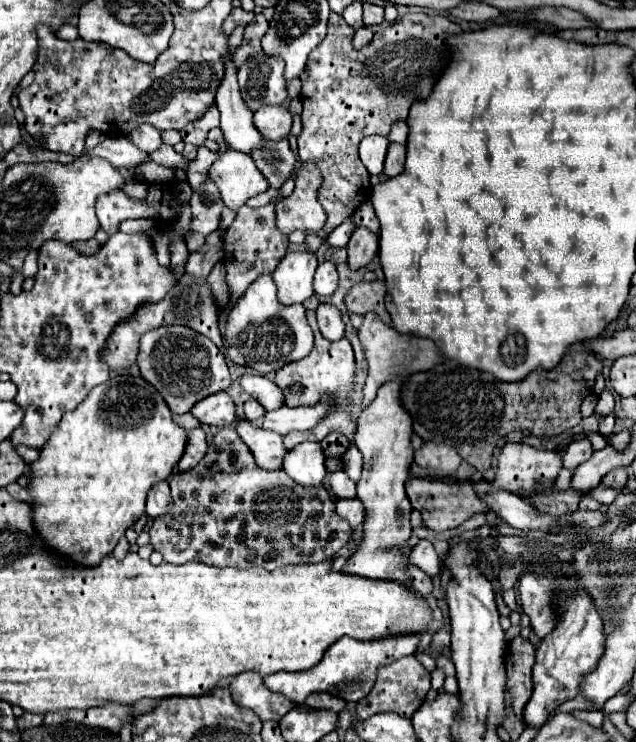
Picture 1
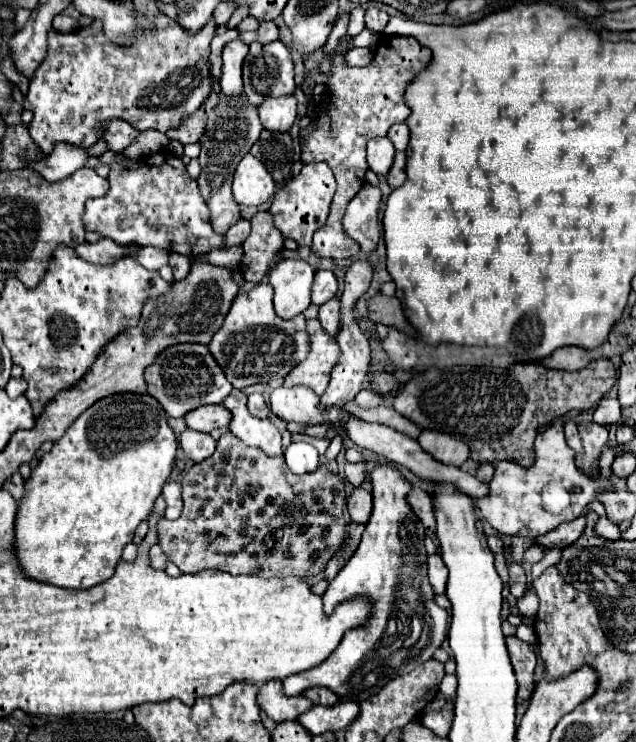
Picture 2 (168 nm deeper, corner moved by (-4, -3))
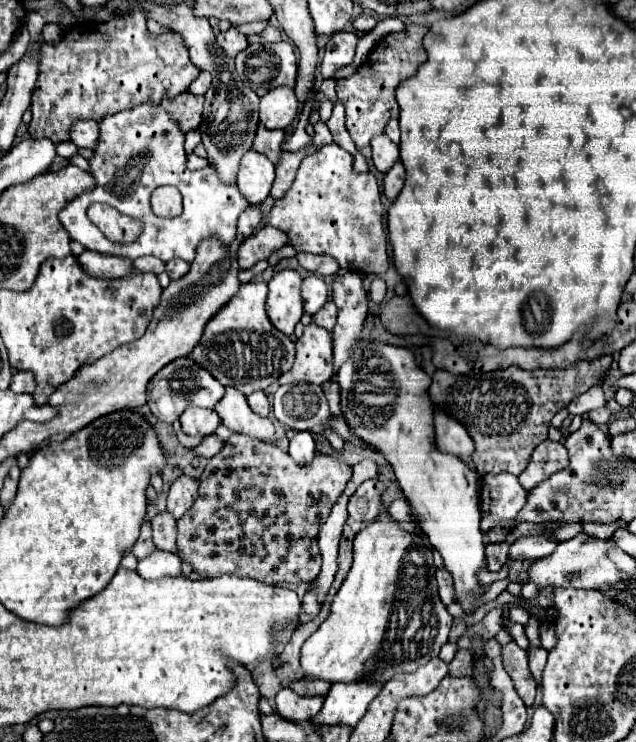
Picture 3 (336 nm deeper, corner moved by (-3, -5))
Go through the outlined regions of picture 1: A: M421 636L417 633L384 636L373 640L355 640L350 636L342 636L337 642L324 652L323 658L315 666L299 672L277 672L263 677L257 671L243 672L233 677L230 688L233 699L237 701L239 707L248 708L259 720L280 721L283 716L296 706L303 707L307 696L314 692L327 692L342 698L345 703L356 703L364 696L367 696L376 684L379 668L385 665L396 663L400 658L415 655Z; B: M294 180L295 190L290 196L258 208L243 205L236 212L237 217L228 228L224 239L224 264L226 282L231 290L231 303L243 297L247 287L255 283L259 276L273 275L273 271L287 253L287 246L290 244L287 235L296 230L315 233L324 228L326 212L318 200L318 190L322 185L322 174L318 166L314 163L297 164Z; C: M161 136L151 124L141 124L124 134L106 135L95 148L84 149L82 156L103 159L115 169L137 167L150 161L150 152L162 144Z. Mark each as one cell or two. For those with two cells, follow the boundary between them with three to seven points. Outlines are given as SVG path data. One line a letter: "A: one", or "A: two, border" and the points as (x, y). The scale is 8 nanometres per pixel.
A: two, border (264, 677), (262, 679), (263, 682), (272, 691), (282, 693), (296, 705)
B: two, border (274, 203), (273, 210), (276, 227), (286, 235)
C: two, border (123, 134), (140, 150), (148, 154)

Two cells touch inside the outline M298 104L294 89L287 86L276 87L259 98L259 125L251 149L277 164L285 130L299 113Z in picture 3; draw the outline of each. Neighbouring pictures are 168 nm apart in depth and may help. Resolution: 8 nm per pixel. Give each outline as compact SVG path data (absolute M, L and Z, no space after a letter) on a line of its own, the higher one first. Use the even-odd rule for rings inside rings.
M276 87L259 98L259 123L267 129L286 130L299 113L298 104L293 88Z
M259 123L251 149L264 154L267 159L270 159L274 164L277 164L279 157L283 152L281 144L284 139L285 130L267 129L263 123Z

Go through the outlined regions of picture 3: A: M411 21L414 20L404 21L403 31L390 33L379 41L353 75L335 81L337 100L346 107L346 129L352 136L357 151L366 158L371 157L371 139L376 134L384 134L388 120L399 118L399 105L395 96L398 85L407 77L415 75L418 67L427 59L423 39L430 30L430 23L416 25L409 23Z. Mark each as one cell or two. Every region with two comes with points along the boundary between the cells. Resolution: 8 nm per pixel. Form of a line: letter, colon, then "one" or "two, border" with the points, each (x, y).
A: one

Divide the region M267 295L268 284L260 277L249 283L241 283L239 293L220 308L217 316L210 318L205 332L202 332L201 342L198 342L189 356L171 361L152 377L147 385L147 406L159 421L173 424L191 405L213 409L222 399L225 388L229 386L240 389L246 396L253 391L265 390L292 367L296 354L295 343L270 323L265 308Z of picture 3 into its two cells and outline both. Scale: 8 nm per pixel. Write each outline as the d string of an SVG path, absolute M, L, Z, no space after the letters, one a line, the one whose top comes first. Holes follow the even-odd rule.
M260 277L241 283L239 293L220 308L217 316L210 318L205 332L202 332L201 342L189 353L194 363L209 371L219 384L240 389L246 396L270 387L295 361L295 343L272 326L266 315L267 295L268 284Z
M186 356L171 361L152 377L147 385L147 406L159 421L173 424L191 405L213 409L222 399L224 392L225 387L219 384L209 371L202 369L201 365L197 365L194 360Z

